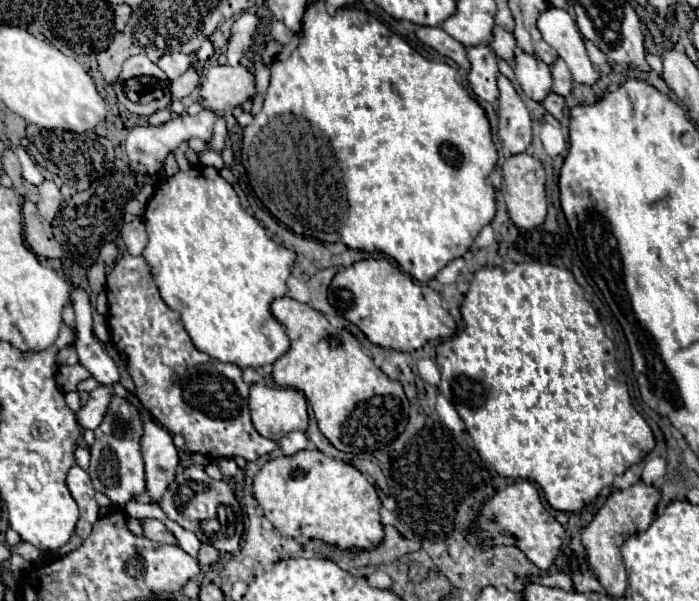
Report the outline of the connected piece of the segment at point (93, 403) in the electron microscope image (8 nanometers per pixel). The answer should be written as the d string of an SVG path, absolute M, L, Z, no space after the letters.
M99 386L91 392L91 398L87 400L87 404L77 412L77 422L85 430L95 430L101 424L105 408L109 406L109 396L111 392L105 386Z

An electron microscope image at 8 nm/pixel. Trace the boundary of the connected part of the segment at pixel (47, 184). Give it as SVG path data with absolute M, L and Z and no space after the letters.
M45 180L45 182L39 186L39 202L37 202L37 208L39 208L39 212L41 212L49 222L52 222L60 212L61 199L62 194L59 192L59 188L57 188L51 180Z

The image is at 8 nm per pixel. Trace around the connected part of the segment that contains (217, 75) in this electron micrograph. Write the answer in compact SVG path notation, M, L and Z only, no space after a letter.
M209 66L201 82L201 104L213 112L231 112L255 96L255 74L245 66Z

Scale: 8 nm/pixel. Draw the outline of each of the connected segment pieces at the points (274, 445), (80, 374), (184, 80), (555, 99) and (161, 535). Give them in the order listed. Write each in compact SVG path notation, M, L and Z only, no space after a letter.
M121 256L107 276L107 298L109 314L107 322L111 328L111 338L119 352L127 356L127 370L135 382L135 396L149 410L153 420L157 420L171 434L181 434L189 452L203 454L207 458L245 458L247 462L257 460L263 454L279 450L279 442L261 436L251 422L247 394L249 386L241 378L241 368L237 364L219 362L203 352L199 352L183 322L179 312L171 310L159 296L159 290L149 274L149 264L143 256Z
M75 364L75 366L61 366L59 372L57 372L57 386L63 390L63 392L71 392L77 388L77 384L85 378L89 378L91 374L81 366L81 364Z
M189 66L189 70L185 74L181 74L177 80L171 82L171 92L175 98L187 98L199 84L199 74L193 66Z
M551 92L547 98L545 98L545 102L543 102L543 108L553 116L553 118L557 118L557 120L561 120L563 118L563 108L565 108L565 100L559 96L559 94L555 94L555 92Z
M147 518L147 520L143 520L143 528L145 528L145 536L149 540L163 542L163 544L171 544L171 546L179 546L177 538L173 536L173 532L163 522L153 520L153 518Z

